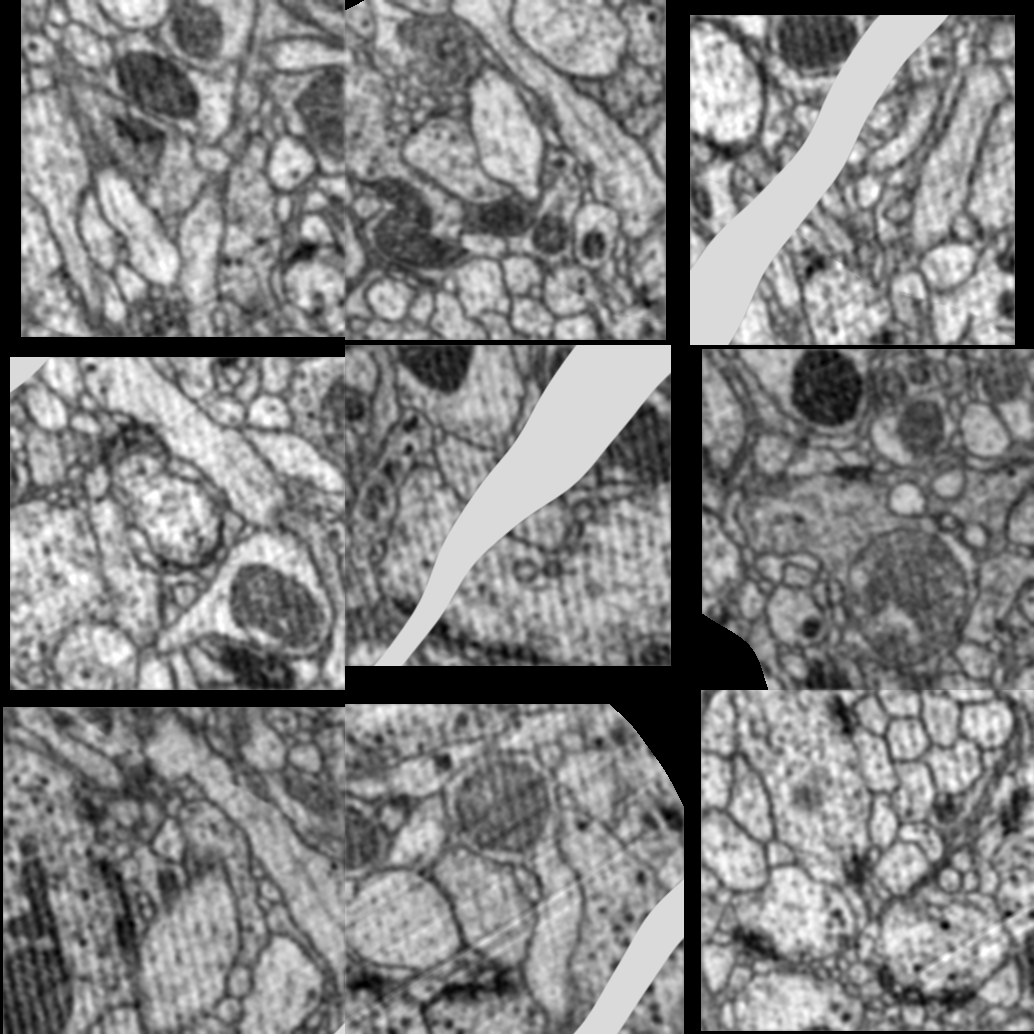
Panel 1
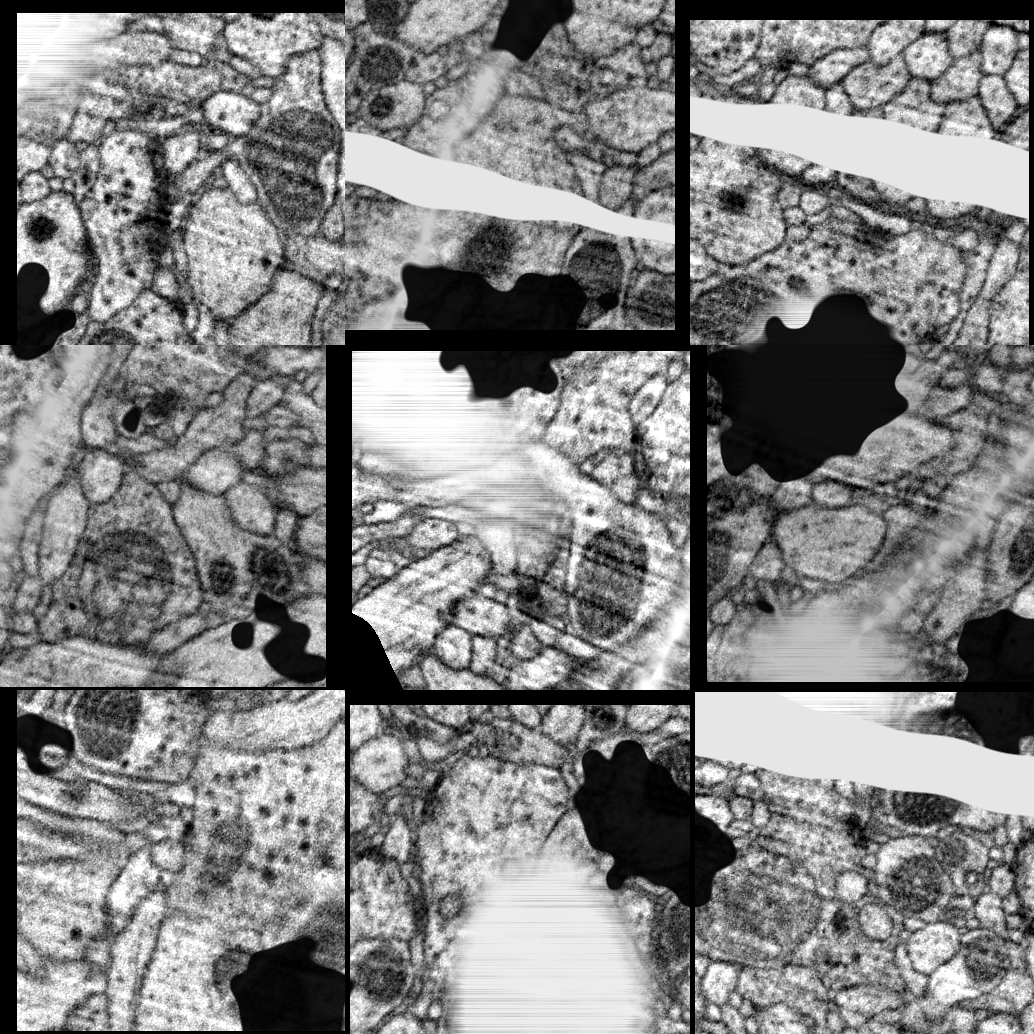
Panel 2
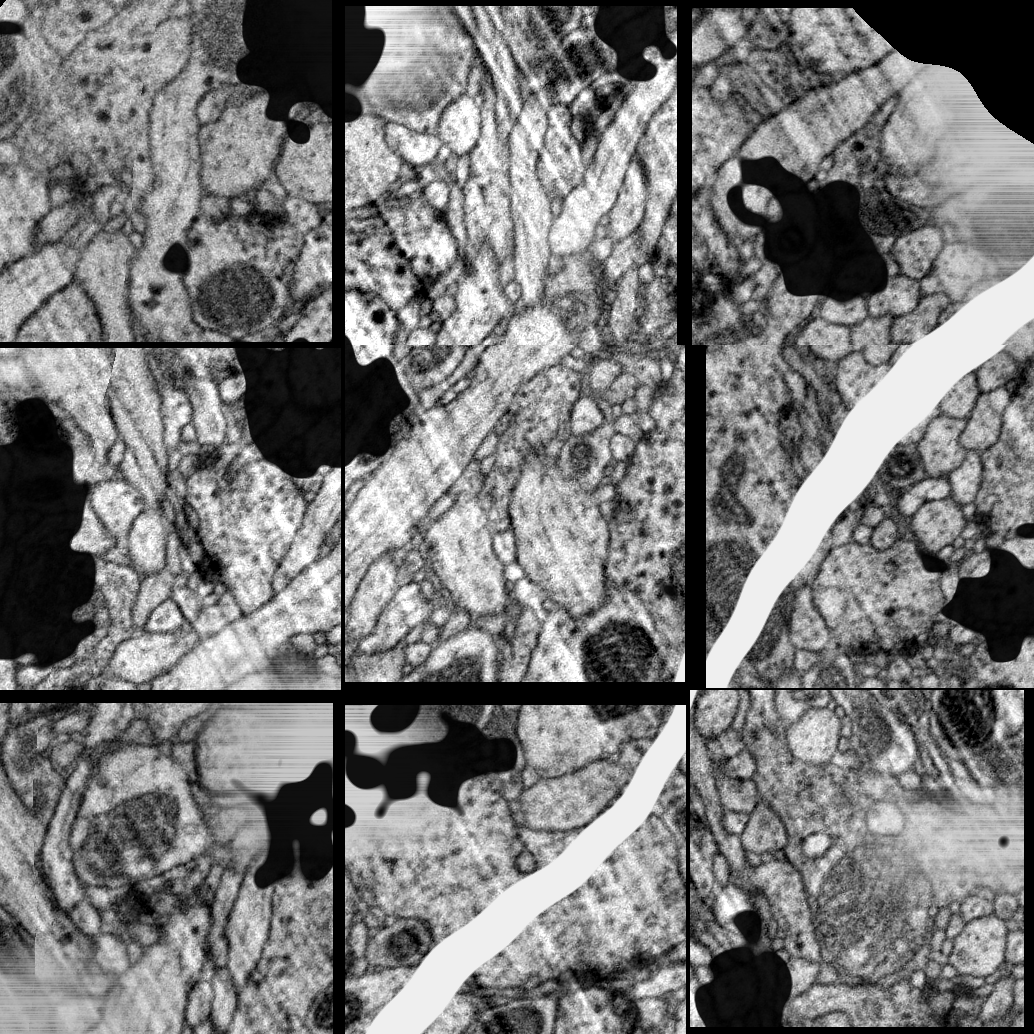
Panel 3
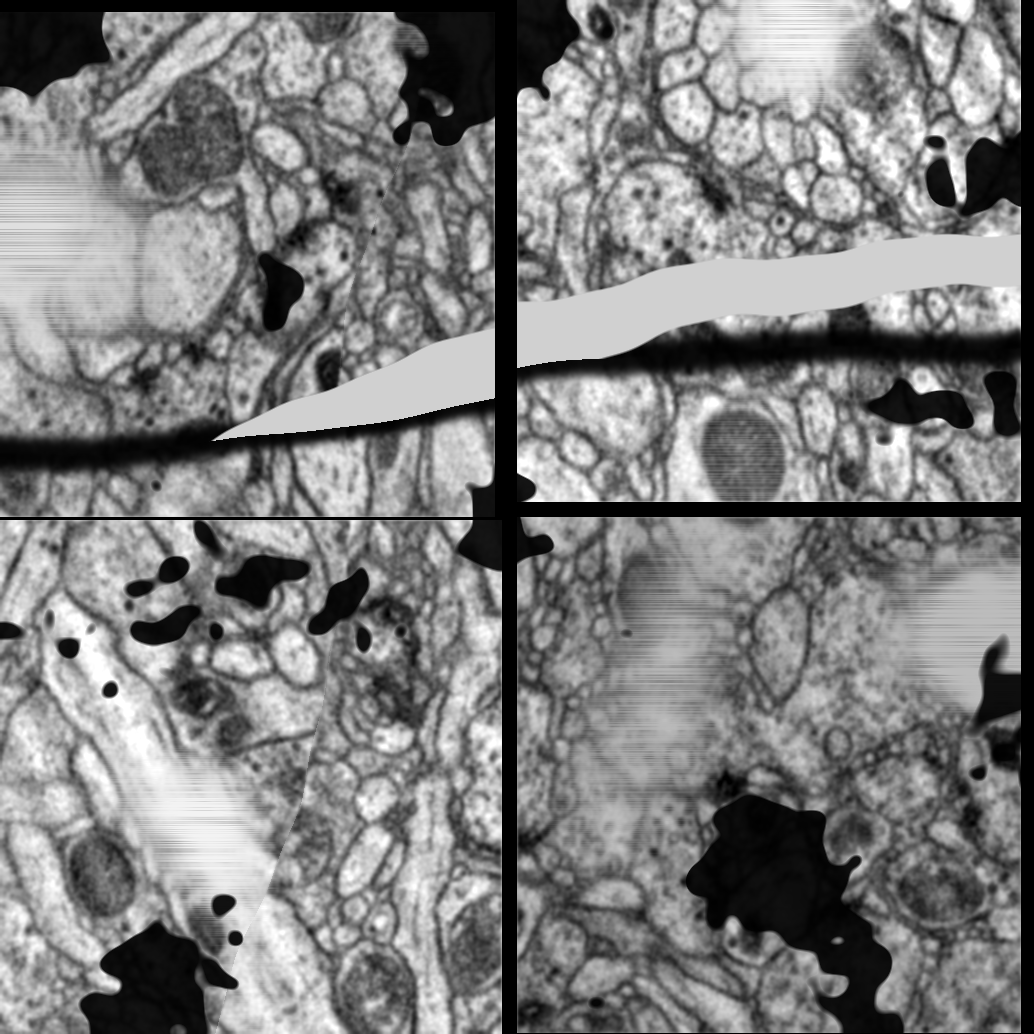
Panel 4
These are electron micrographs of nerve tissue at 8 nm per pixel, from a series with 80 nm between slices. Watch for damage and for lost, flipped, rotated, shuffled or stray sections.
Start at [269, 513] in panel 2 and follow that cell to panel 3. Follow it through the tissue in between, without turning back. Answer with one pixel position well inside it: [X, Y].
[118, 505]

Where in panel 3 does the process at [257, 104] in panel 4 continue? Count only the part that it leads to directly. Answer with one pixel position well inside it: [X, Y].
[430, 66]

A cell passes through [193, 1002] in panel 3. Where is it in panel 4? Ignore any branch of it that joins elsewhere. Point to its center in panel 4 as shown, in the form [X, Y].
[653, 1028]

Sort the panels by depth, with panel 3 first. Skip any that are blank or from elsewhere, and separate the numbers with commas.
3, 1, 2, 4

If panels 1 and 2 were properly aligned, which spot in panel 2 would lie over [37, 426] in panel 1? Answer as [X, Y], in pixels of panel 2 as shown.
[738, 634]

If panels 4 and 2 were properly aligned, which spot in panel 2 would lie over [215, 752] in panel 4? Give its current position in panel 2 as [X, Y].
[219, 594]

